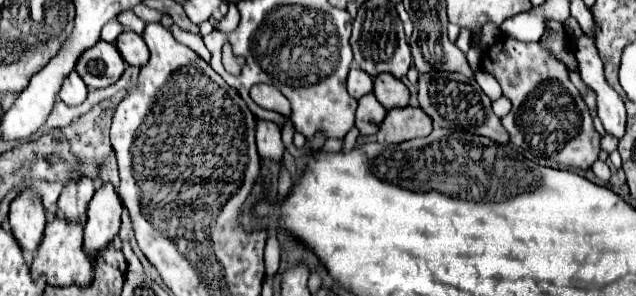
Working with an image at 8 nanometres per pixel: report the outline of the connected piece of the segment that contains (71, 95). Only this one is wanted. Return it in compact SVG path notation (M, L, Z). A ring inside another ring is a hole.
M72 71L64 83L62 83L62 89L60 89L60 99L66 103L66 105L80 105L84 103L86 99L86 85L84 81L80 79L80 75L76 71Z

